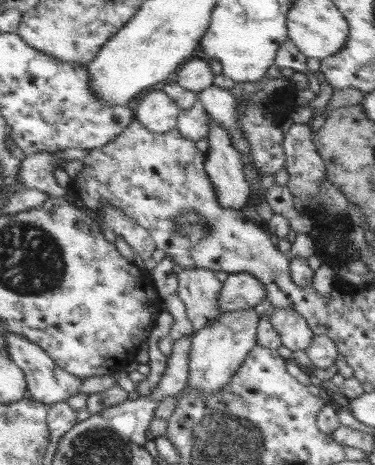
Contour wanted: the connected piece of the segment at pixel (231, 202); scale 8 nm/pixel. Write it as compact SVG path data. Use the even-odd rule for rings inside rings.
M211 120L211 134L209 138L209 150L207 150L207 176L211 176L211 184L217 194L217 202L223 210L241 212L245 204L253 202L253 190L247 182L247 174L243 172L243 156L239 154L237 146L231 142L231 134L217 122Z

